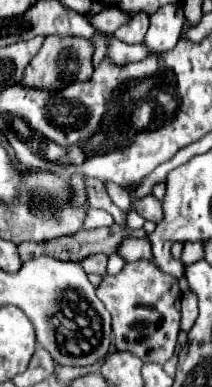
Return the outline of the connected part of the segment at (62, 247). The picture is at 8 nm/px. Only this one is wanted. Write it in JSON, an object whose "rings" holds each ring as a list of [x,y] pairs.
{"rings":[[[118,224],[110,228],[96,228],[96,230],[80,230],[72,236],[64,236],[60,240],[48,240],[42,244],[24,242],[18,246],[18,256],[22,262],[28,262],[32,258],[38,258],[42,254],[54,256],[58,260],[72,260],[80,262],[92,254],[118,254],[120,242],[124,238],[146,238],[144,228],[130,230],[122,228]]]}

